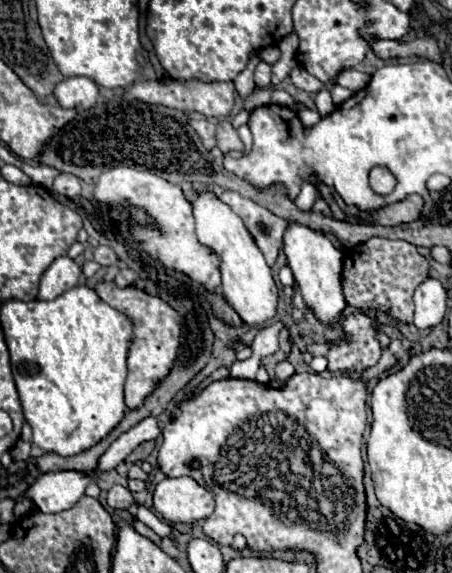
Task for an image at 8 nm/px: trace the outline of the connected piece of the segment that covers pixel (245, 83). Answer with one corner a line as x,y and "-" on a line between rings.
253,54
251,56
251,62
249,62
249,66
233,80
233,84
235,84
235,90
239,92
239,96
249,96
251,92
253,92
253,88
255,88
255,82
253,82
253,70
255,70
255,66
257,66
257,62
259,62
259,54

